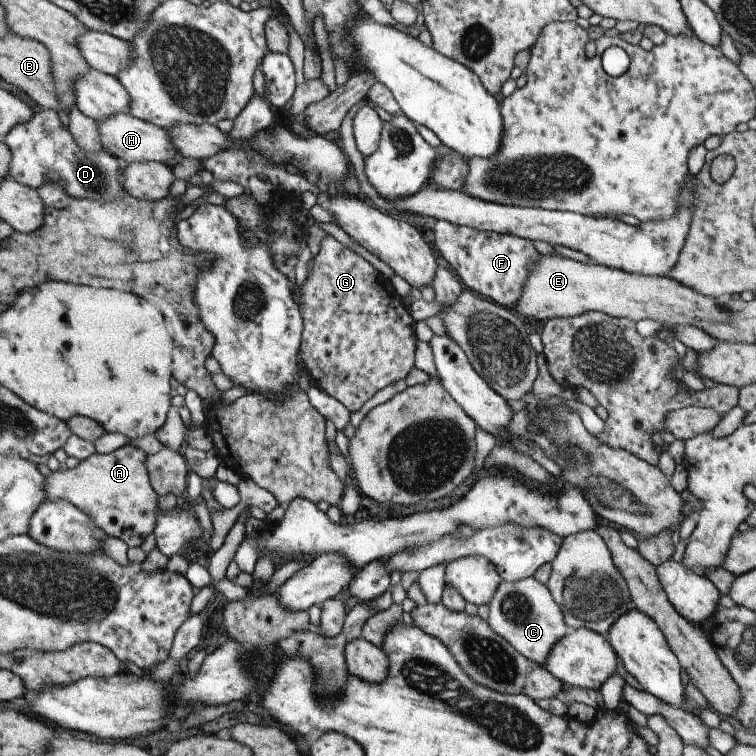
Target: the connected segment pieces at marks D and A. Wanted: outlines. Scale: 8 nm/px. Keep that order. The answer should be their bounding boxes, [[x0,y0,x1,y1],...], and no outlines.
[[4,109,127,204],[46,444,158,548]]

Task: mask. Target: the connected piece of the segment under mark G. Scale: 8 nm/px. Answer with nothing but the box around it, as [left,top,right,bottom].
[293,235,416,412]

